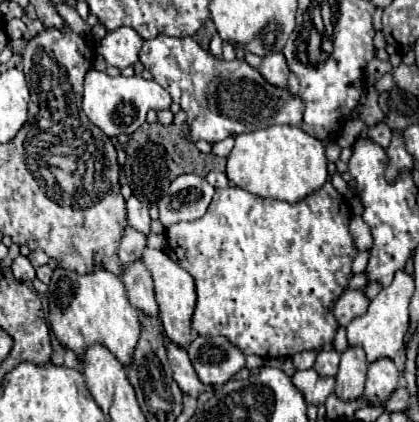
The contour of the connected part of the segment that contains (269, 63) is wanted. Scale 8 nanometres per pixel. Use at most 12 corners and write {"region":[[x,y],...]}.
{"region":[[283,52],[265,56],[259,72],[273,86],[287,86]]}

